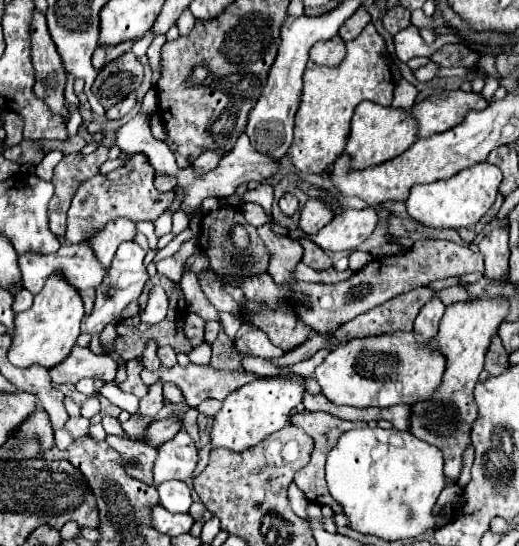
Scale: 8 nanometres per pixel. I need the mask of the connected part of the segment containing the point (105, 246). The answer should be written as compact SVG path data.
M119 217L109 221L99 233L97 237L91 241L91 247L95 251L95 255L99 257L99 261L103 261L103 265L111 265L117 247L123 241L131 241L137 235L137 227L131 219Z

